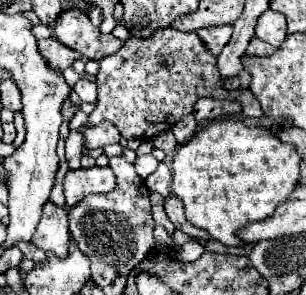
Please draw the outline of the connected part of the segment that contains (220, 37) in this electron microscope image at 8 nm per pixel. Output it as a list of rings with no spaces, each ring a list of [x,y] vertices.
[[[221,24],[221,26],[211,26],[211,28],[201,28],[197,30],[197,36],[201,36],[201,40],[207,44],[211,54],[217,56],[221,48],[229,42],[231,32],[233,32],[231,24]]]

